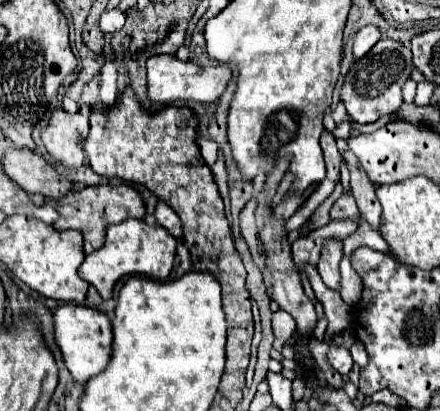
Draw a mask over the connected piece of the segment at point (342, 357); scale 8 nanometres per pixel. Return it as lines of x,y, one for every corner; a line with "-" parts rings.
331,346
329,352
327,352
327,362
341,374
341,376
347,376
351,366
353,366
353,360
351,360
351,354
349,354
349,348
347,346

